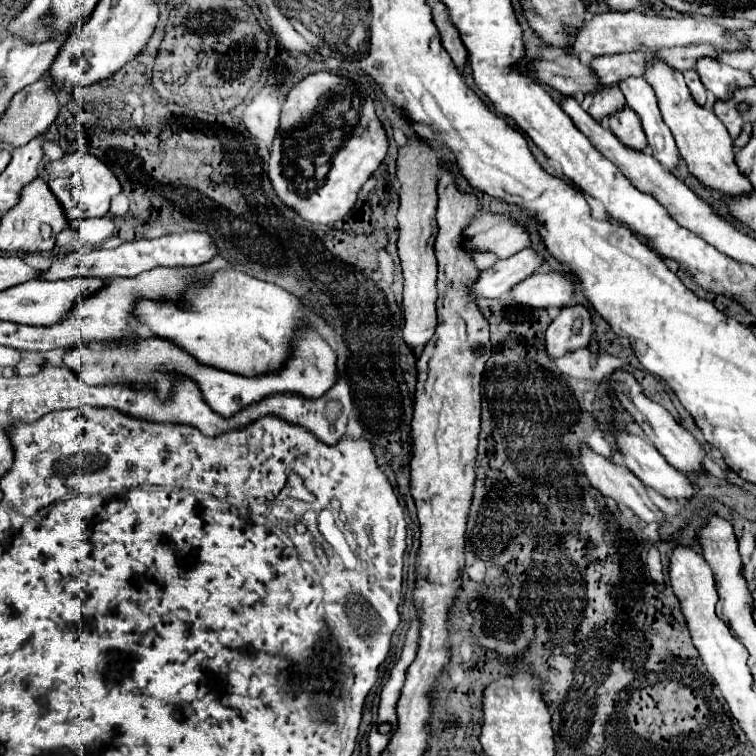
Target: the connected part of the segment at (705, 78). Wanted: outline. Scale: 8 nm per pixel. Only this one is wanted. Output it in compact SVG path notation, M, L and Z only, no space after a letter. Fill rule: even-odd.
M703 57L697 61L695 71L699 73L703 85L717 97L717 99L729 99L737 87L753 85L753 79L747 71L735 69L719 59Z

